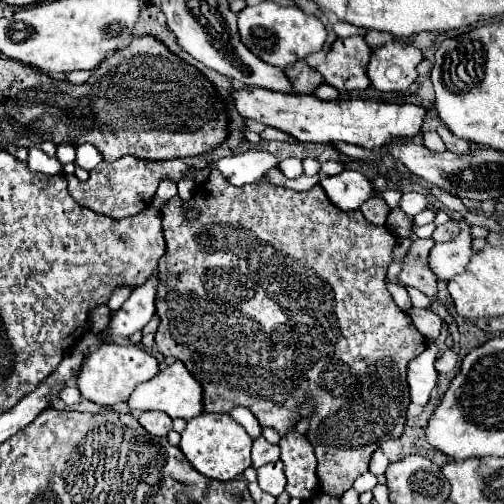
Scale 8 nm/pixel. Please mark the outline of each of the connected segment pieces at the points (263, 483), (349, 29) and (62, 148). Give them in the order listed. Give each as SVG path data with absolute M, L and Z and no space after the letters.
M274 461L274 463L266 463L258 469L258 485L262 491L278 497L284 487L286 487L286 475L284 475L284 463L282 461Z
M334 23L334 25L332 25L332 31L334 31L334 33L338 35L338 37L346 37L346 35L356 35L356 33L364 35L364 33L366 33L366 29L354 27L354 25L350 25L350 23Z
M58 145L58 151L56 151L56 159L60 161L60 165L66 165L66 163L74 163L74 147L72 145Z

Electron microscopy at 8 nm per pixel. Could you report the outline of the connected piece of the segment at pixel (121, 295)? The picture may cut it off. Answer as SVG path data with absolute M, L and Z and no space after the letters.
M128 285L116 287L114 293L112 293L112 297L110 297L110 301L108 301L108 307L110 307L112 311L118 311L118 309L124 305L126 297L130 297L130 293L132 293L132 287L128 287Z

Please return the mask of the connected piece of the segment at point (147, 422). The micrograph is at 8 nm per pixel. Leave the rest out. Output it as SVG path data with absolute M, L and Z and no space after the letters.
M144 411L138 417L138 421L150 435L156 435L156 437L166 437L172 431L172 419L162 411Z

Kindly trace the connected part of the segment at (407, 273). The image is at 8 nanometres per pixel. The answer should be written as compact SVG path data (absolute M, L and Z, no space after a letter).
M414 239L408 257L404 259L404 269L398 275L399 280L404 286L416 287L420 291L426 293L426 297L430 299L430 303L434 303L438 289L436 289L436 275L426 267L426 257L430 253L430 249L434 247L432 239Z

